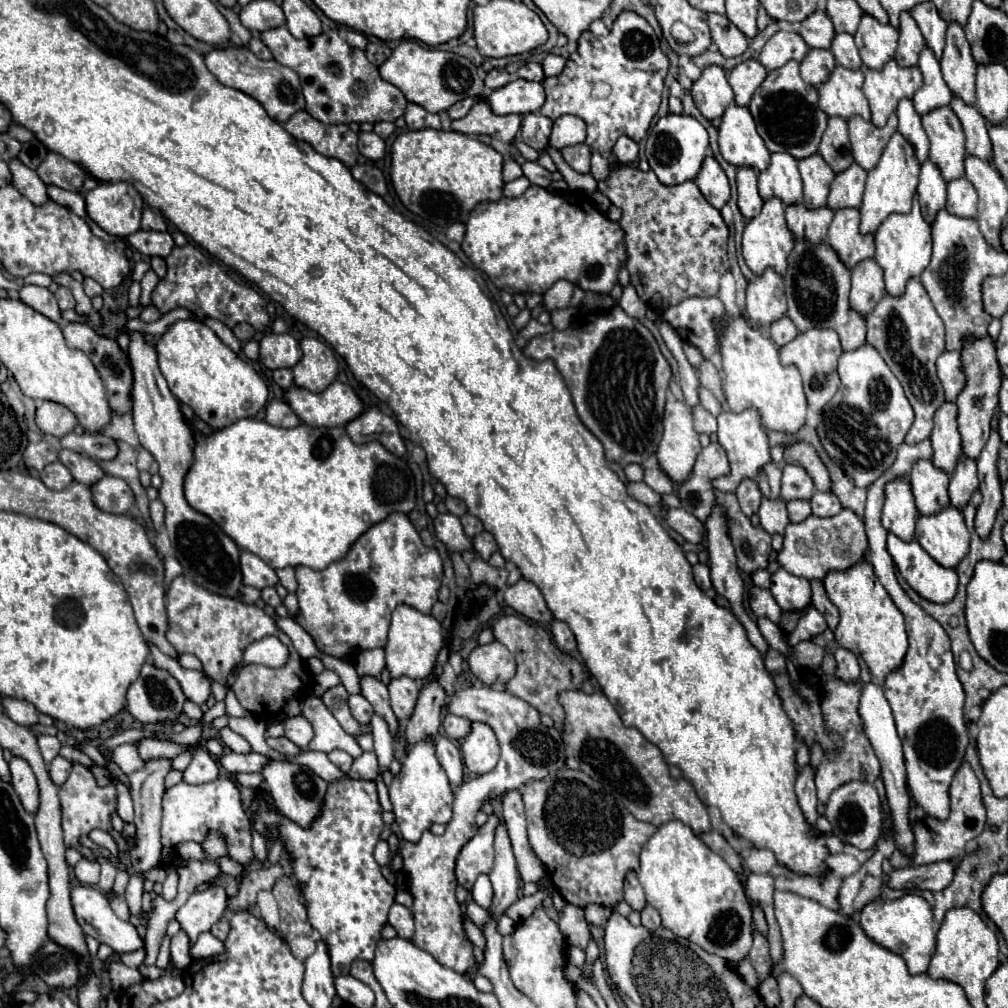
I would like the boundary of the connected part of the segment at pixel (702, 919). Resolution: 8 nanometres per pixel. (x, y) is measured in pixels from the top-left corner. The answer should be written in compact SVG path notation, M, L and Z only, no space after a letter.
M672 820L656 830L656 834L646 842L640 852L640 870L638 880L644 886L646 902L658 910L662 918L662 926L672 930L680 938L688 938L710 954L722 956L732 966L738 966L752 948L752 912L748 898L744 894L744 884L736 876L736 872L714 854L694 832L690 826Z

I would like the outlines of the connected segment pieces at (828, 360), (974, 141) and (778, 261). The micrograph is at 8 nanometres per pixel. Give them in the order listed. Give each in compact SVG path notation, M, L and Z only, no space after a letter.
M810 328L806 332L800 332L792 342L780 348L780 362L794 364L800 370L808 408L814 412L820 412L832 400L832 396L840 386L840 376L836 372L840 354L842 354L842 346L840 346L838 334L832 328Z
M952 96L950 108L962 122L966 134L966 152L972 156L980 156L984 160L992 158L992 144L986 130L986 118L970 104L966 104L960 96Z
M770 198L764 202L762 212L746 222L744 238L742 238L742 256L754 274L764 272L764 268L768 266L774 268L778 274L784 274L786 256L792 250L792 244L794 244L794 236L784 220L784 204L780 198Z

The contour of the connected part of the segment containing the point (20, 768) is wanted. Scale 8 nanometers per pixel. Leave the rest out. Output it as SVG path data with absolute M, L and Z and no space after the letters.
M12 756L10 772L12 772L12 786L18 792L24 810L36 812L36 808L38 808L38 784L36 784L36 776L34 776L30 764L20 756Z

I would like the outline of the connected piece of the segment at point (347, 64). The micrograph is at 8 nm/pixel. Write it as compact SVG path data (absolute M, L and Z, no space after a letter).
M280 26L262 32L260 38L270 48L276 62L292 68L300 76L302 92L306 98L306 110L312 118L324 124L376 124L382 120L394 122L396 118L404 116L404 108L408 104L404 94L390 82L382 80L378 68L368 62L364 50L348 46L348 42L340 38L336 30L322 32L316 38L296 40L286 30L286 26Z

